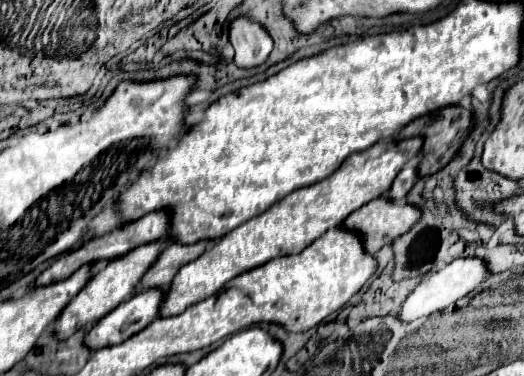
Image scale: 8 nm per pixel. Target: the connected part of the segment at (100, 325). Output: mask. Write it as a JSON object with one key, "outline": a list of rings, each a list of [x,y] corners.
{"outline":[[[148,290],[144,294],[134,294],[128,302],[122,302],[116,310],[96,322],[84,336],[84,346],[92,352],[120,344],[146,328],[158,318],[158,308],[164,292]]]}

